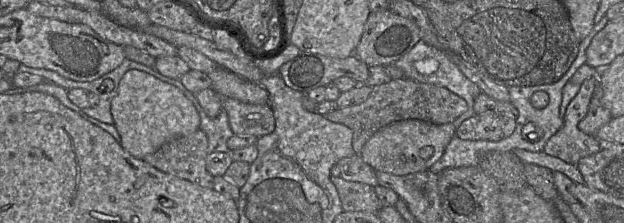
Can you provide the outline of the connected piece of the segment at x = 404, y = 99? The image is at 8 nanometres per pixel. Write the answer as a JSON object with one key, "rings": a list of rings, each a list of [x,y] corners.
{"rings":[[[403,78],[391,79],[388,83],[374,86],[365,102],[344,108],[334,108],[324,116],[326,119],[341,123],[352,130],[353,150],[355,155],[360,155],[366,142],[381,128],[392,123],[417,119],[443,125],[453,123],[466,110],[466,101],[447,88]]]}

